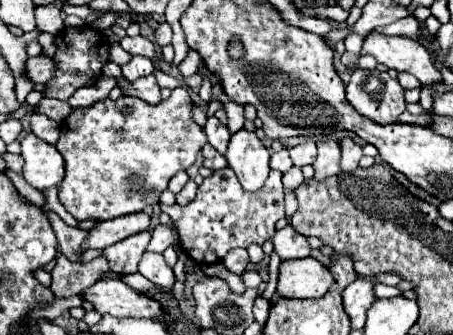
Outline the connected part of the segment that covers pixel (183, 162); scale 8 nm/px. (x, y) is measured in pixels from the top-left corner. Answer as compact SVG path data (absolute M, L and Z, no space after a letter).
M176 87L172 91L172 95L162 101L160 105L156 107L150 107L148 103L136 99L136 97L120 97L118 101L112 101L112 99L104 99L92 107L86 107L86 109L74 109L66 121L64 121L64 127L66 127L66 133L60 133L60 139L56 143L56 149L62 153L64 161L66 161L66 175L64 179L58 183L58 197L60 197L60 203L66 207L66 211L70 215L74 215L76 219L96 219L96 221L104 221L104 219L114 219L114 217L120 217L120 215L128 215L128 213L138 213L142 211L144 207L148 205L156 205L158 203L158 197L160 193L168 187L168 181L178 173L178 171L184 171L188 169L194 161L196 161L196 155L198 151L206 145L206 135L202 131L202 127L198 127L194 121L192 121L192 99L188 95L188 91L184 87Z

